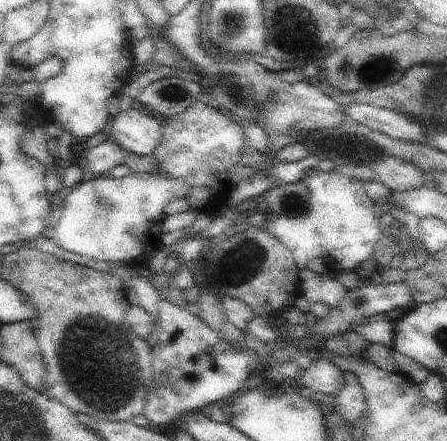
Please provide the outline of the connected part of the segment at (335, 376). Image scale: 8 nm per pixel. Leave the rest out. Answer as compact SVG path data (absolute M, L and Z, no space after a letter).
M319 358L311 361L309 368L296 379L297 386L308 388L314 393L337 396L344 385L342 370L331 359Z

